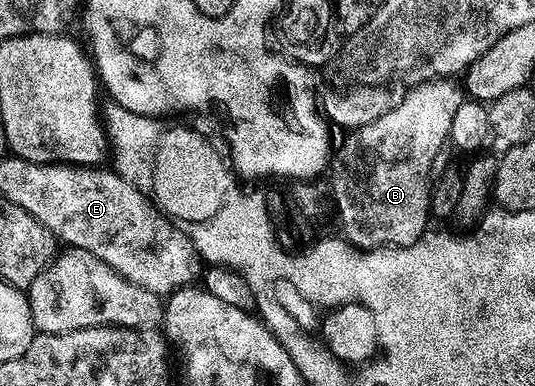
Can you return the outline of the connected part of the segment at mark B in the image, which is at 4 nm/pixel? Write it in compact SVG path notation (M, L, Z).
M440 79L418 85L393 111L352 132L340 149L338 146L329 173L329 197L334 212L339 212L342 236L356 249L404 249L428 232L433 159L444 152L453 114L465 99L464 90L455 83Z

